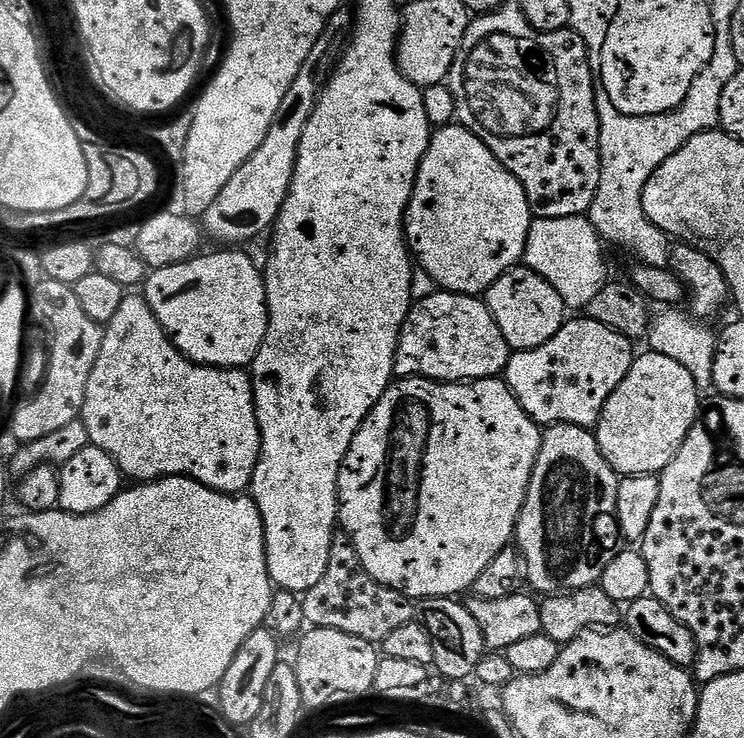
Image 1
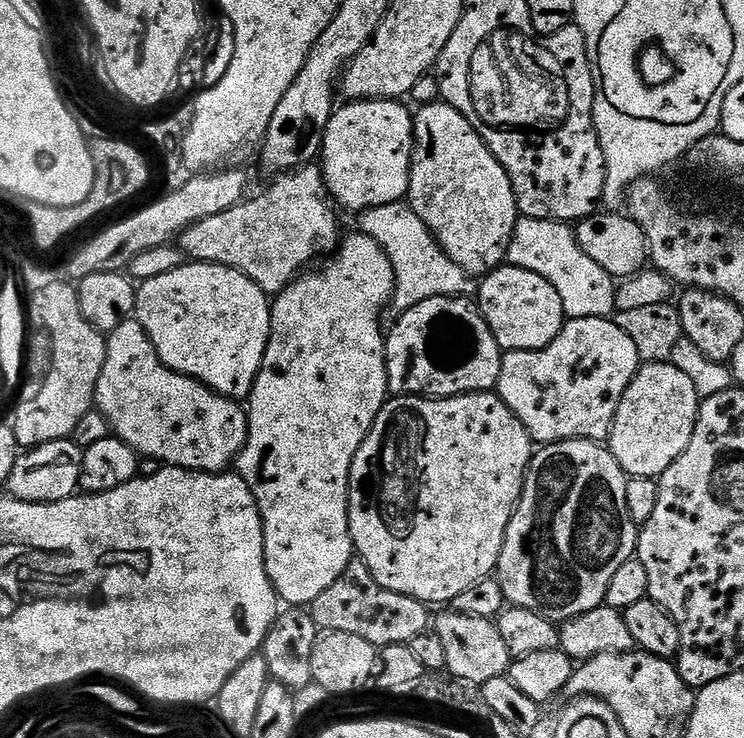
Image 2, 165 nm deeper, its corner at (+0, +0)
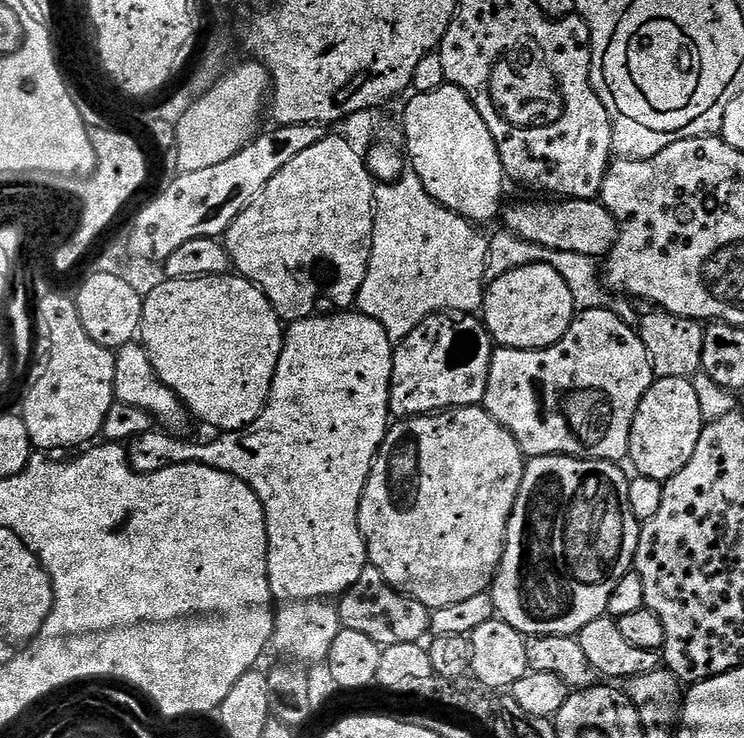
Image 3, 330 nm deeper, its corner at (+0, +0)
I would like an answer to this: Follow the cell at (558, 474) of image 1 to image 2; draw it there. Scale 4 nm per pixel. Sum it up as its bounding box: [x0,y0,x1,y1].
[495,440,638,622]

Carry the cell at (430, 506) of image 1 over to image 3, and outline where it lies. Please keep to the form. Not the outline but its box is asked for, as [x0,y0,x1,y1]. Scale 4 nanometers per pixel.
[360,406,525,610]

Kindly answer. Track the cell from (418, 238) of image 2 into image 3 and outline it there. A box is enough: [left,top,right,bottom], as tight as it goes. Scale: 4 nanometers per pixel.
[355,170,488,342]

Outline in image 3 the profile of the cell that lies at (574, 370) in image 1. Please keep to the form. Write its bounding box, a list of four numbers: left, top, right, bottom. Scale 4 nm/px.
[482,308,653,460]

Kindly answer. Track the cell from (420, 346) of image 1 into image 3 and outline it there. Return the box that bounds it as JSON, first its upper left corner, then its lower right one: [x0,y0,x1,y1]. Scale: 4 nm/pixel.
[388,312,493,418]

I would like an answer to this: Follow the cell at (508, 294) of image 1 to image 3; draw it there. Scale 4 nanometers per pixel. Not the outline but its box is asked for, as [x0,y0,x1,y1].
[482,263,578,350]

